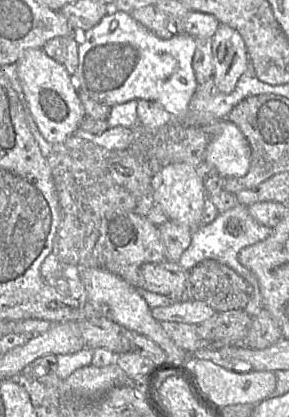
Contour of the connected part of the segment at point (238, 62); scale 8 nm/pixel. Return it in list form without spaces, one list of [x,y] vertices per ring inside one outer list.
[[[220,24],[212,37],[212,55],[214,83],[220,92],[229,94],[248,66],[247,48],[241,34]]]

